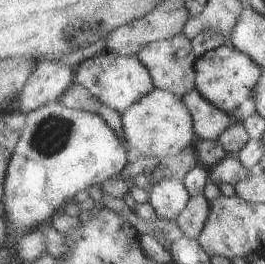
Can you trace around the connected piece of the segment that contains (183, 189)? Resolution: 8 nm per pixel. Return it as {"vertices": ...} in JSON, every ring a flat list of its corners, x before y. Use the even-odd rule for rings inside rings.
{"vertices":[[173,177,153,185,149,194,149,202,156,211,156,217,161,219,177,220,190,205,192,198,184,180]]}

